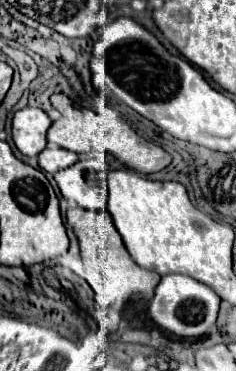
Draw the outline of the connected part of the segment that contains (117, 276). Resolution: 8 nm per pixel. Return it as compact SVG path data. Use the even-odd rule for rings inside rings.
M80 207L80 235L76 235L76 237L79 249L70 249L69 246L68 256L64 256L64 268L65 265L69 265L66 267L79 265L80 258L74 252L76 250L78 250L77 252L80 251L83 266L70 269L70 271L74 271L78 277L82 277L92 287L94 293L97 294L97 290L102 289L102 283L104 285L104 294L106 289L108 295L112 297L114 307L122 307L134 295L142 295L146 299L150 299L154 295L154 289L160 281L160 275L156 271L148 271L148 269L140 267L132 261L130 253L126 251L124 243L122 243L120 233L114 227L112 215L108 211L88 211L88 209ZM128 259L130 259L130 263L128 263Z

